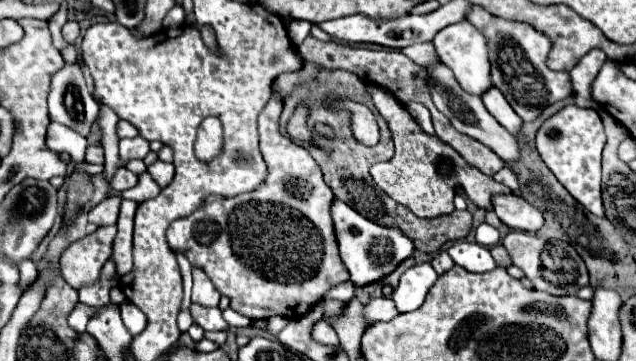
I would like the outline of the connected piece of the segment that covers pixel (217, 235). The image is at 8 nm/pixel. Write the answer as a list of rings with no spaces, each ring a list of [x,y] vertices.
[[[272,91],[272,99],[268,101],[268,105],[262,109],[260,117],[258,117],[258,133],[260,133],[260,151],[264,155],[264,161],[268,165],[268,175],[264,179],[264,183],[256,189],[256,191],[250,191],[250,193],[242,193],[242,195],[236,195],[236,197],[222,197],[222,195],[208,195],[200,205],[200,209],[196,209],[192,215],[188,217],[182,217],[182,219],[176,219],[170,223],[168,227],[168,243],[172,249],[180,249],[186,253],[186,257],[190,259],[190,263],[194,267],[202,267],[206,271],[206,275],[212,279],[212,283],[218,287],[218,291],[226,297],[230,297],[230,307],[250,319],[268,319],[272,315],[282,315],[282,317],[288,317],[288,319],[298,319],[300,315],[304,315],[318,299],[324,297],[324,293],[338,285],[338,283],[344,283],[348,281],[348,271],[346,267],[342,265],[340,261],[340,255],[338,255],[338,245],[336,245],[336,235],[334,235],[334,223],[332,223],[332,215],[330,215],[330,205],[334,201],[334,193],[332,189],[324,183],[322,179],[322,171],[320,167],[316,165],[316,161],[312,159],[312,155],[298,143],[290,141],[288,137],[282,137],[280,131],[278,131],[278,119],[280,119],[280,113],[282,113],[282,95],[276,91]]]

